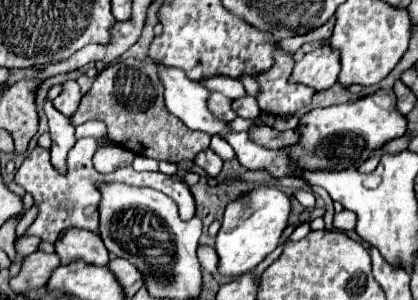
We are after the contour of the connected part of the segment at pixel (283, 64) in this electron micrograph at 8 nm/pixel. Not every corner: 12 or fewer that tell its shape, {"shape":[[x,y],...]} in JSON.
{"shape":[[277,51],[275,65],[255,75],[259,109],[277,117],[295,115],[315,89],[289,83],[291,53]]}

